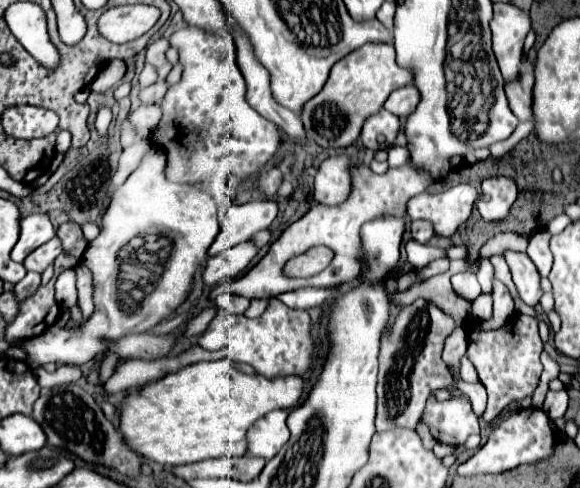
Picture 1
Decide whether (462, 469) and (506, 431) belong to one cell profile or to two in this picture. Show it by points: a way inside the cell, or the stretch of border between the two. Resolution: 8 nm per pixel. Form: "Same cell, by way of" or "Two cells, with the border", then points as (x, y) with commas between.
Same cell, by way of (488, 457)

